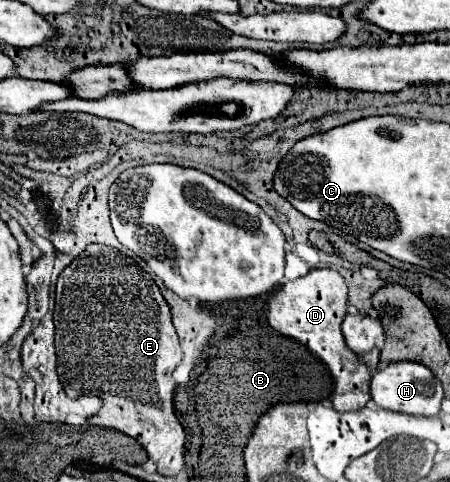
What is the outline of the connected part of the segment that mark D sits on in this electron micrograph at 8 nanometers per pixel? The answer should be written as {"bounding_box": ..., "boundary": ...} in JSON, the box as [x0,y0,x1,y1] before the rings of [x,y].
{"bounding_box":[267,270,371,412],"boundary":[[[309,270],[305,276],[283,284],[269,300],[267,320],[273,330],[283,336],[289,336],[303,346],[307,346],[331,372],[335,380],[333,390],[333,408],[337,412],[359,410],[367,404],[371,370],[359,360],[359,356],[347,348],[341,322],[347,314],[347,286],[343,276],[337,270]]]}

